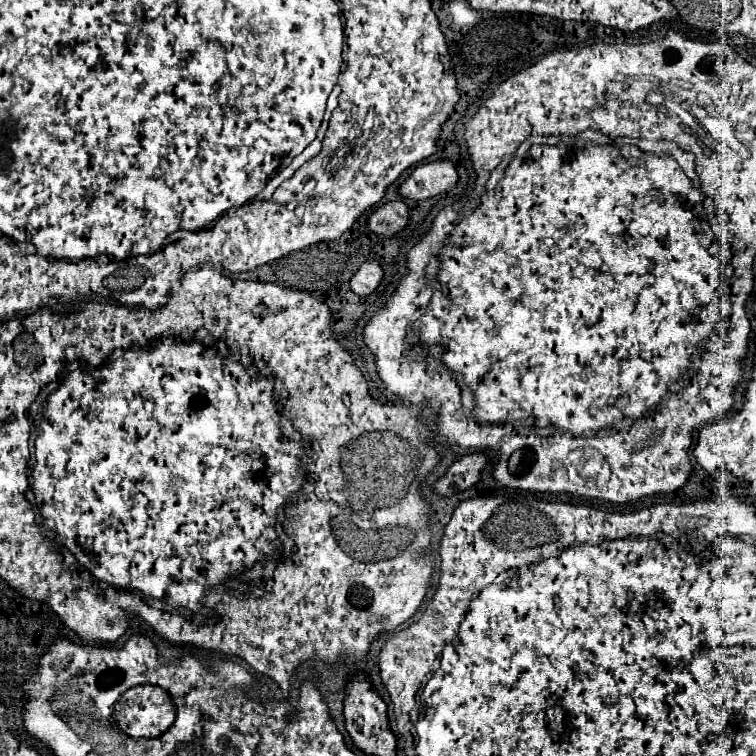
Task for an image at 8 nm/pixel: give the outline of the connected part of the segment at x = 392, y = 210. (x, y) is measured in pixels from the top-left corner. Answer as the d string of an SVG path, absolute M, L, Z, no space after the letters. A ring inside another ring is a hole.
M390 201L390 203L384 203L378 209L374 209L374 213L368 219L368 227L376 235L394 237L396 233L400 233L408 227L408 221L410 221L410 217L408 217L406 203Z

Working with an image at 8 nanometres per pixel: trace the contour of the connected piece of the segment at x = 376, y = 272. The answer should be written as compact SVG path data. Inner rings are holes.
M366 261L352 277L350 287L356 295L370 295L378 289L378 285L382 283L384 277L384 269L376 263L376 261Z

